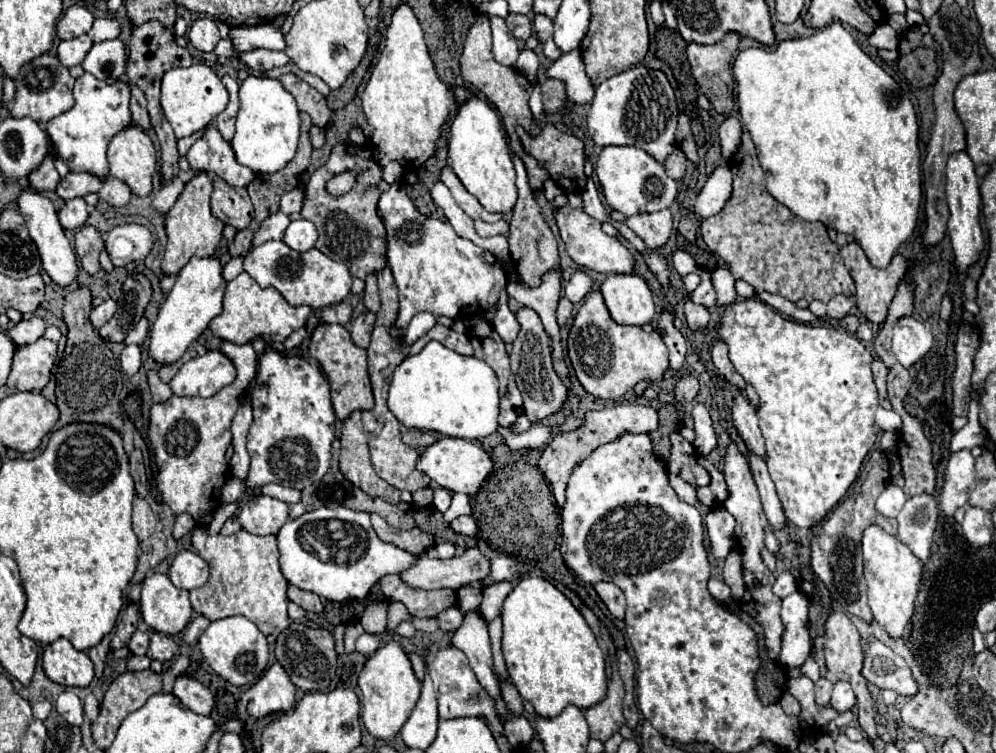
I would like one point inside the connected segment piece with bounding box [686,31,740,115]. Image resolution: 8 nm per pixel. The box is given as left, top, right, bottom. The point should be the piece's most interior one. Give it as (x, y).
(710, 64)

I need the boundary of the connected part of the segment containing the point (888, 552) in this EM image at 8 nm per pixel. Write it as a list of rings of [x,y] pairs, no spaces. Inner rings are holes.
[[[870,525],[864,531],[862,551],[864,577],[868,583],[868,605],[872,609],[872,617],[892,639],[900,639],[914,614],[916,595],[922,579],[922,561],[916,559],[904,543],[888,535],[878,525]]]

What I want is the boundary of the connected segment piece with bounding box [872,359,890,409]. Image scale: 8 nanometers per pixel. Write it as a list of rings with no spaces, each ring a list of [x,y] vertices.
[[[874,359],[874,361],[872,361],[872,373],[874,373],[874,383],[876,383],[876,389],[878,389],[880,405],[882,405],[884,409],[890,409],[890,401],[888,401],[888,397],[886,397],[886,375],[888,375],[886,365],[884,365],[880,359]]]

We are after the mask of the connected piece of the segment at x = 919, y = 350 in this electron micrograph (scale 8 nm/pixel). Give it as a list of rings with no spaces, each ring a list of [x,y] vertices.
[[[902,317],[894,325],[892,353],[904,367],[910,367],[920,361],[930,351],[932,343],[932,333],[914,317]]]

